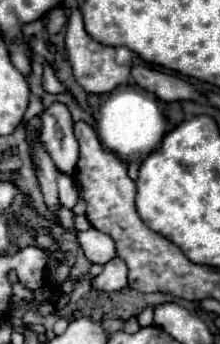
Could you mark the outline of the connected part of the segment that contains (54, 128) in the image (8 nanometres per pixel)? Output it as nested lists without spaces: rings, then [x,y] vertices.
[[[56,102],[42,112],[40,120],[40,140],[44,142],[48,156],[56,164],[58,172],[72,176],[78,162],[78,142],[72,132],[72,118],[68,108]]]

